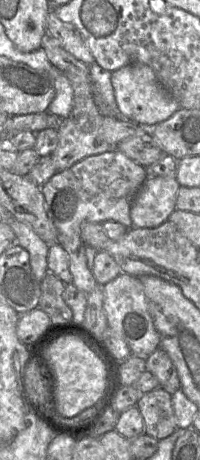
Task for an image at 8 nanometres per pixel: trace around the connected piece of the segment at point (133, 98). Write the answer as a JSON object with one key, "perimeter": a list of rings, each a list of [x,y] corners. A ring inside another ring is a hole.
{"perimeter":[[[131,63],[112,72],[111,83],[120,114],[145,128],[154,127],[180,109],[176,100],[162,86],[152,68],[145,64]]]}

